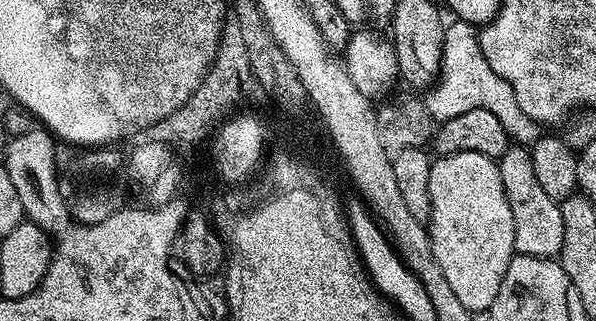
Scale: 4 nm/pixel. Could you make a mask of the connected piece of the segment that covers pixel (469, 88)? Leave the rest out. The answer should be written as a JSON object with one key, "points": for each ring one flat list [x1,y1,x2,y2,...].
{"points":[[451,21,444,32,444,52,442,53,442,72,438,76,438,81,425,91,424,101,428,112,434,117,435,123,441,124,452,120,452,116,460,116,460,112,472,112,472,108,488,108,504,124,504,130,508,132,511,139,518,144,533,144,540,136,539,123,533,122,527,113,523,112,520,104,516,104,516,96,504,80,492,72,488,60,484,60,484,52,480,52,476,27,470,22]]}

